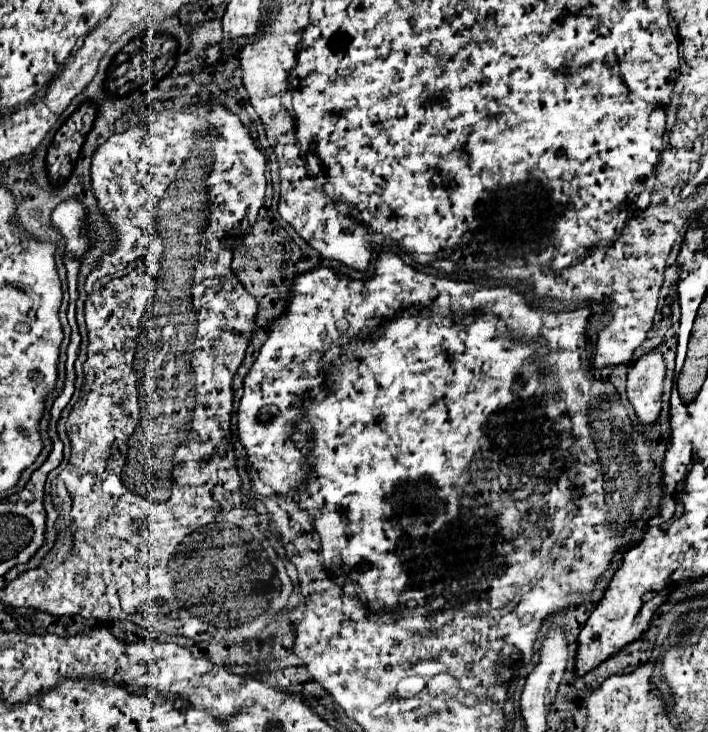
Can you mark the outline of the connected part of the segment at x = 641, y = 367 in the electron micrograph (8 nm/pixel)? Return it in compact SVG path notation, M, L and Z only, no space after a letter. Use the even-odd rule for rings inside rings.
M651 351L643 355L627 377L627 397L635 409L637 419L647 427L653 425L661 411L665 363L661 353Z

